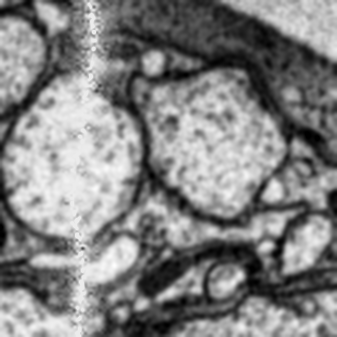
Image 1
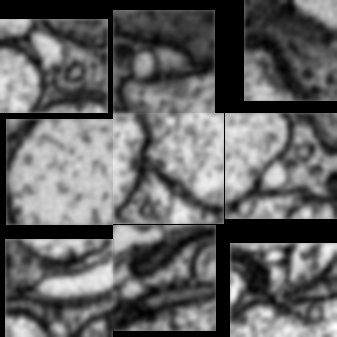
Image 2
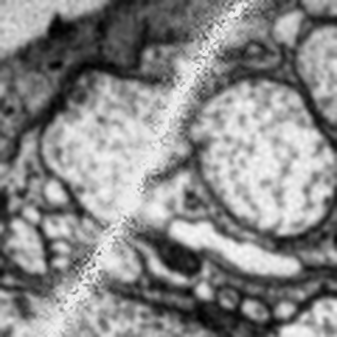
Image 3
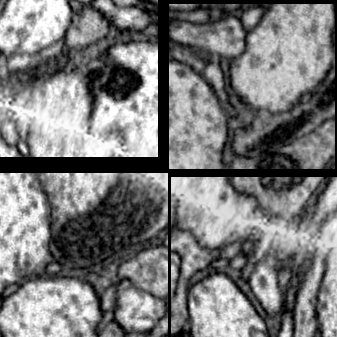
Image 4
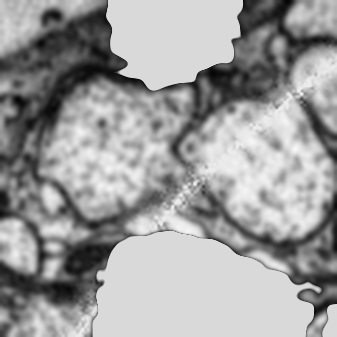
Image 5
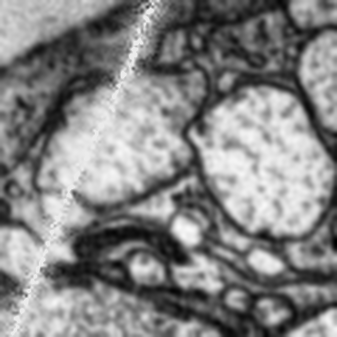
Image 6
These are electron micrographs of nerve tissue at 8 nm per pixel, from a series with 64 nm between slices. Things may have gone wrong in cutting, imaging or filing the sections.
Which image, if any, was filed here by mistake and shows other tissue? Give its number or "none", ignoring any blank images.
4

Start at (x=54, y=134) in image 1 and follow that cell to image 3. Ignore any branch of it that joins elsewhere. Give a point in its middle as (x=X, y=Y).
(x=273, y=170)

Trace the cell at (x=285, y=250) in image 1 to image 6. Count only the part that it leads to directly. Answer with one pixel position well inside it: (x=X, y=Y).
(x=15, y=253)

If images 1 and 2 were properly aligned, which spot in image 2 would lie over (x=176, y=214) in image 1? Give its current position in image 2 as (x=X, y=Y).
(x=175, y=203)

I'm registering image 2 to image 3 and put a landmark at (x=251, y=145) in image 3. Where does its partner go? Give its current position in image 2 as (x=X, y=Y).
(x=95, y=159)

